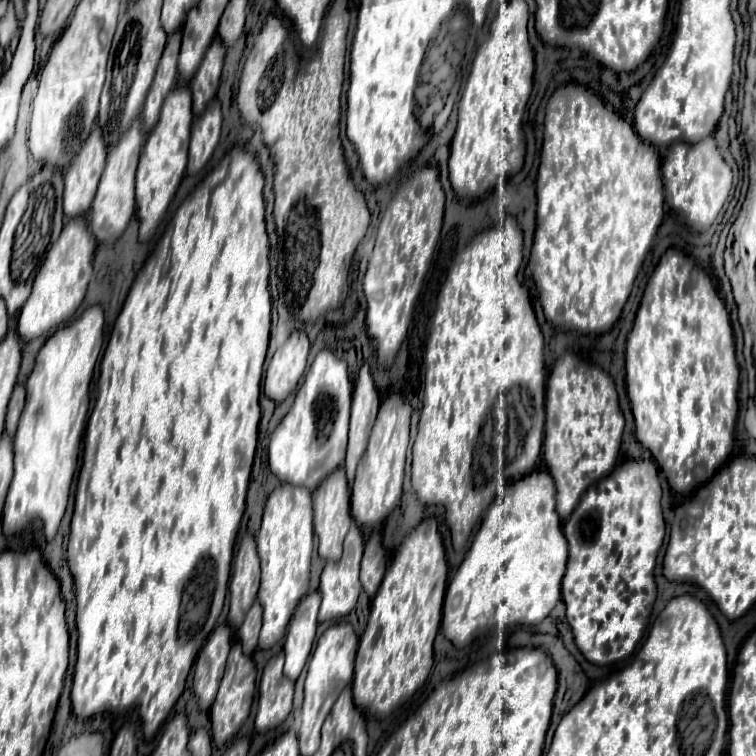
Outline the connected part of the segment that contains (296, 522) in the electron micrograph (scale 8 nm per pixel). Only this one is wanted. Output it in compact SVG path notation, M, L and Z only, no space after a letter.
M281 484L265 504L263 522L257 532L257 552L261 558L261 588L259 602L263 606L263 628L259 636L261 648L271 648L285 636L289 618L299 600L309 590L309 564L313 552L313 508L311 492Z

